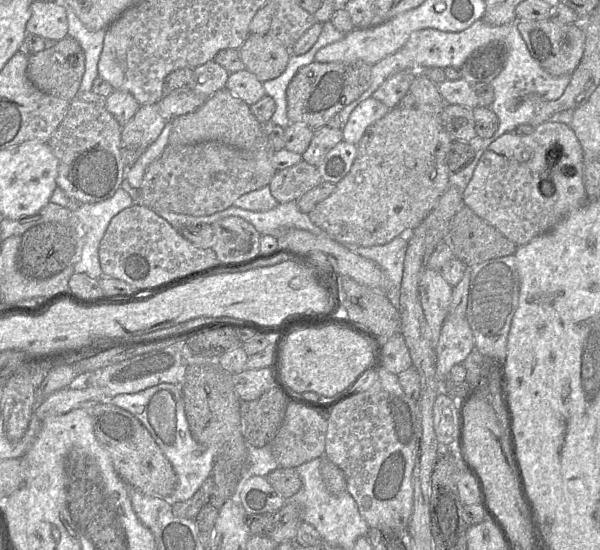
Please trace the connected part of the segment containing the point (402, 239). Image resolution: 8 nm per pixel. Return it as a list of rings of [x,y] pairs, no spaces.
[[[407,234],[399,235],[383,245],[362,247],[344,245],[358,255],[375,262],[388,280],[387,298],[400,312],[400,288],[404,267],[404,259],[408,246]]]

